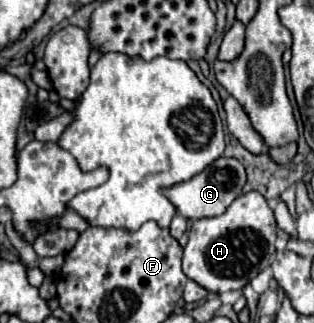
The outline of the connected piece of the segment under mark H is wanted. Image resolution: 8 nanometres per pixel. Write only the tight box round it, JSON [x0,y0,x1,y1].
[183,192,275,294]

